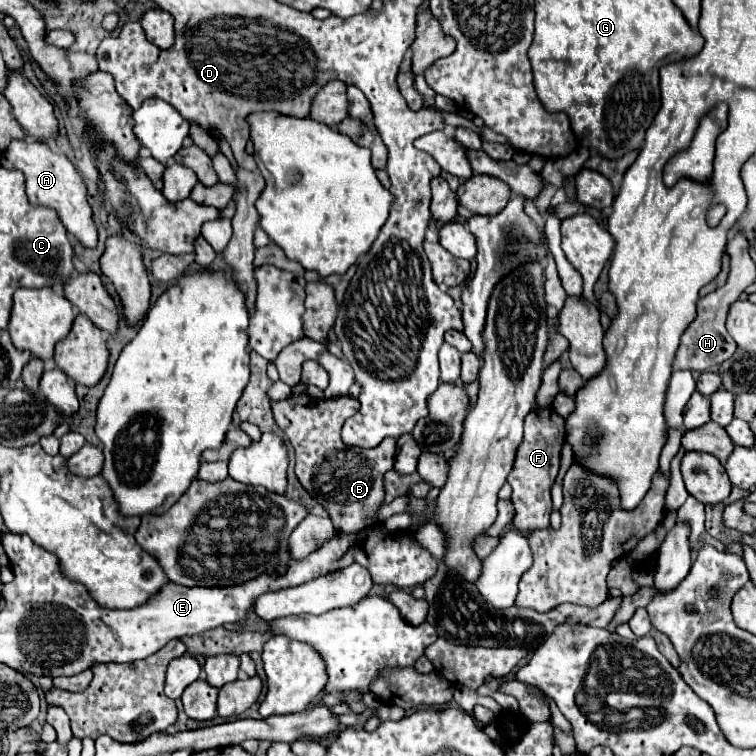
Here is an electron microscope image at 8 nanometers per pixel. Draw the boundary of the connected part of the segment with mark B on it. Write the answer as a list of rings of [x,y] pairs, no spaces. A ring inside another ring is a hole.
[[[290,395],[284,401],[272,403],[272,413],[276,425],[284,431],[284,435],[290,439],[294,453],[296,453],[296,477],[302,483],[302,487],[310,493],[312,499],[316,499],[330,515],[334,527],[338,531],[360,531],[366,527],[370,519],[378,519],[378,511],[384,503],[384,473],[392,469],[394,465],[394,453],[396,453],[396,439],[386,437],[376,449],[362,449],[362,447],[346,447],[342,443],[342,425],[348,417],[352,417],[360,407],[360,401],[344,395],[344,397],[332,397],[332,399],[314,399],[310,395]]]

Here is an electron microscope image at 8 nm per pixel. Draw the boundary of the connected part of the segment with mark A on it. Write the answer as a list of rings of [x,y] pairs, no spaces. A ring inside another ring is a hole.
[[[24,139],[24,141],[12,141],[10,147],[6,149],[4,157],[6,157],[8,163],[2,163],[2,167],[16,169],[16,171],[24,173],[24,177],[26,177],[26,195],[28,195],[30,205],[54,209],[58,213],[58,219],[66,227],[66,231],[76,241],[80,241],[84,247],[94,249],[98,245],[98,227],[94,223],[92,207],[88,203],[86,185],[84,185],[82,177],[78,175],[78,171],[74,169],[74,165],[66,159],[66,155],[58,153],[48,143]]]

